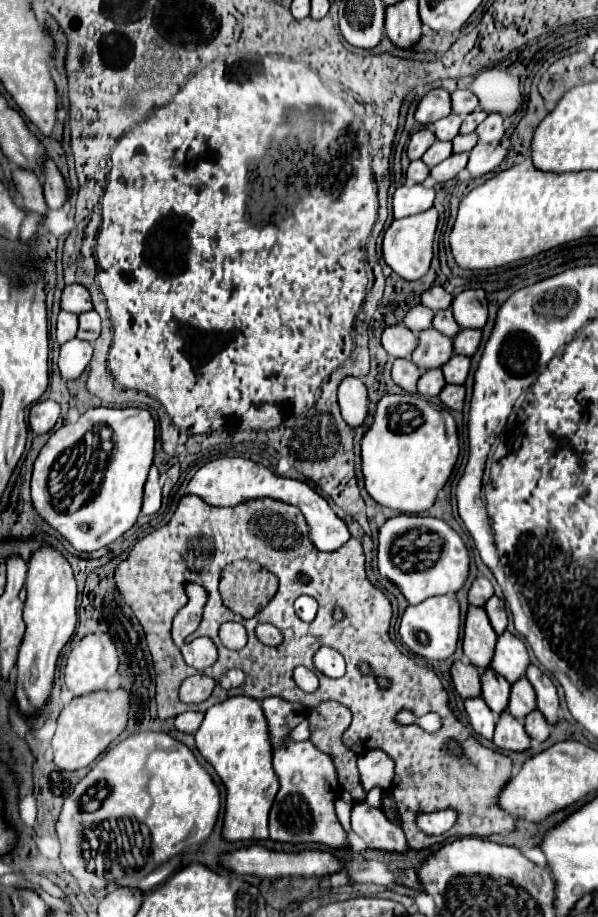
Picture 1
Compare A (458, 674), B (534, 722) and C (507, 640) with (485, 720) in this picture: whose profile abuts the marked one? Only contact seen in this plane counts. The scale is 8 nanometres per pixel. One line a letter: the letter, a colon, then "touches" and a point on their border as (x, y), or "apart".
A: touches (472, 696)
B: apart
C: apart

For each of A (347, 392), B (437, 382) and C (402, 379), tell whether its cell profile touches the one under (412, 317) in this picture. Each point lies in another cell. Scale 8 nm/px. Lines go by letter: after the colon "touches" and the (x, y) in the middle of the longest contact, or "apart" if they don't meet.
A: apart
B: apart
C: apart

